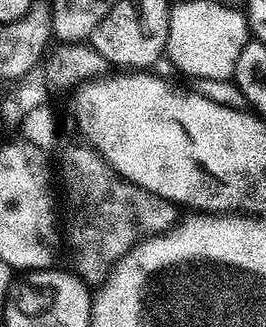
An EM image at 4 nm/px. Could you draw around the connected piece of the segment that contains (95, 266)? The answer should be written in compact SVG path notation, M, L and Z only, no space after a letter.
M73 144L60 149L59 180L65 183L65 200L69 203L69 225L64 225L63 236L69 239L77 275L90 286L100 286L110 268L146 236L169 231L179 219L179 208L172 200L159 198L118 176L92 147L84 147Z

